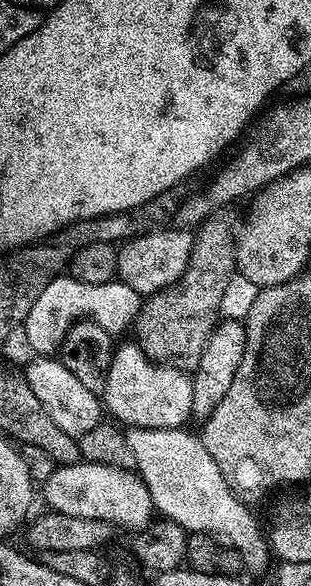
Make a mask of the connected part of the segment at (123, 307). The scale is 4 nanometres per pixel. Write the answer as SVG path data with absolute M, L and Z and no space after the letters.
M63 274L48 282L44 290L40 290L40 298L32 302L32 310L28 310L26 319L20 325L20 332L26 335L26 344L31 348L31 353L50 354L61 345L68 330L80 319L95 320L111 334L119 334L125 328L127 331L133 325L143 303L143 297L132 290L132 286L123 284L117 278L103 284L89 284Z

